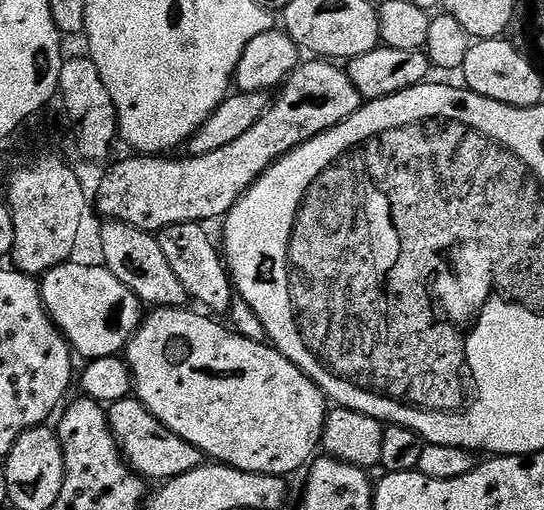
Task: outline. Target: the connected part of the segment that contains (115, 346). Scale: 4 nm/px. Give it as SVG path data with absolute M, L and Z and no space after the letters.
M67 262L47 272L40 283L46 313L54 319L54 325L62 331L71 349L79 357L83 356L83 361L125 353L127 344L143 322L142 301L104 266L78 266Z

